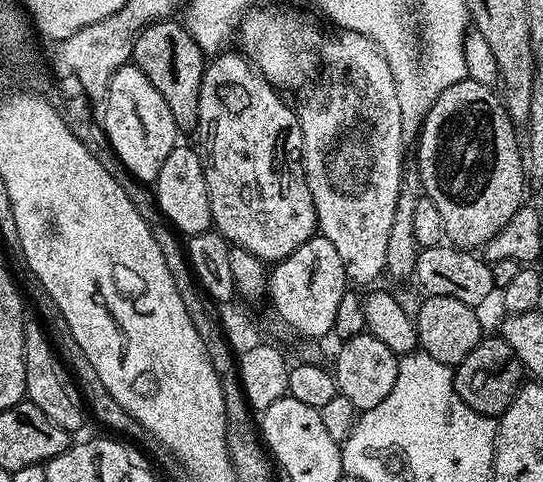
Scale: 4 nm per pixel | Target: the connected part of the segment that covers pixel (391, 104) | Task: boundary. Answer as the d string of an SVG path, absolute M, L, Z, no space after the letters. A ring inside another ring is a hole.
M342 29L337 33L341 34L323 46L321 83L310 85L304 91L301 106L296 107L303 132L301 163L305 166L307 188L311 188L320 237L335 244L335 252L339 252L339 260L343 260L345 276L350 283L373 282L386 273L387 240L395 220L395 204L399 200L403 173L399 92L395 76L391 76L391 64L370 38L356 34L354 30Z

